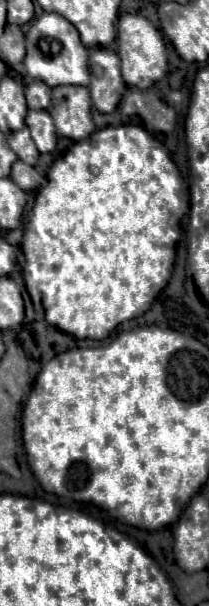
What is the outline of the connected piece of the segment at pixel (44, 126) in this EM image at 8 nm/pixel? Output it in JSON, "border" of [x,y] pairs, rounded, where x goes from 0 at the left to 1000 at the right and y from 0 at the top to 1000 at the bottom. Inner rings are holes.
{"border":[[[139,183],[120,193],[120,206],[139,210],[148,226],[196,252],[234,252],[263,246],[273,236],[263,206],[225,183]]]}

